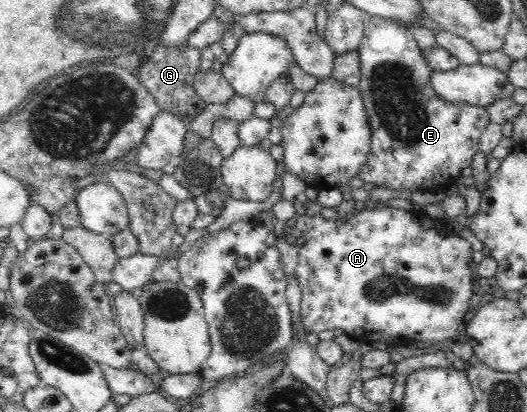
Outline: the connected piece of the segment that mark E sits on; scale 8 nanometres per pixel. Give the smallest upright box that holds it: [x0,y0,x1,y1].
[358,16,492,191]

